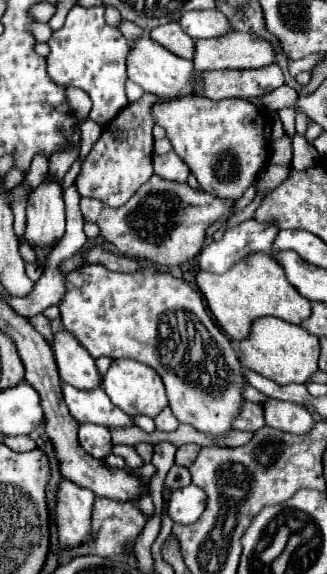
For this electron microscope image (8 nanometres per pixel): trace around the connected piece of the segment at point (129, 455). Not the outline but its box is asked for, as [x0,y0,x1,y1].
[113,445,143,467]

